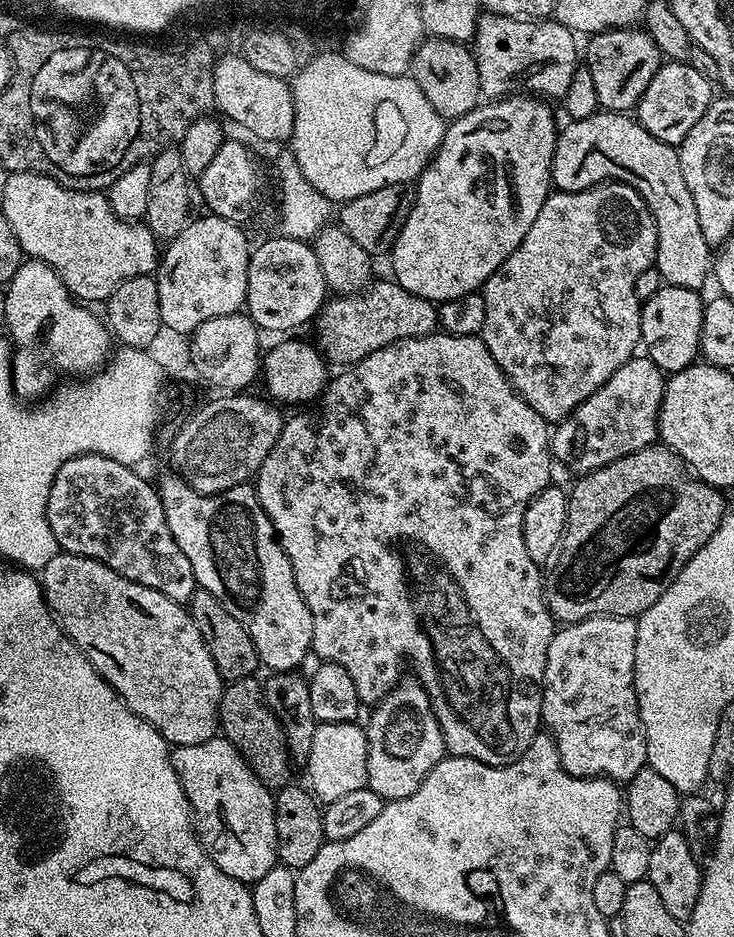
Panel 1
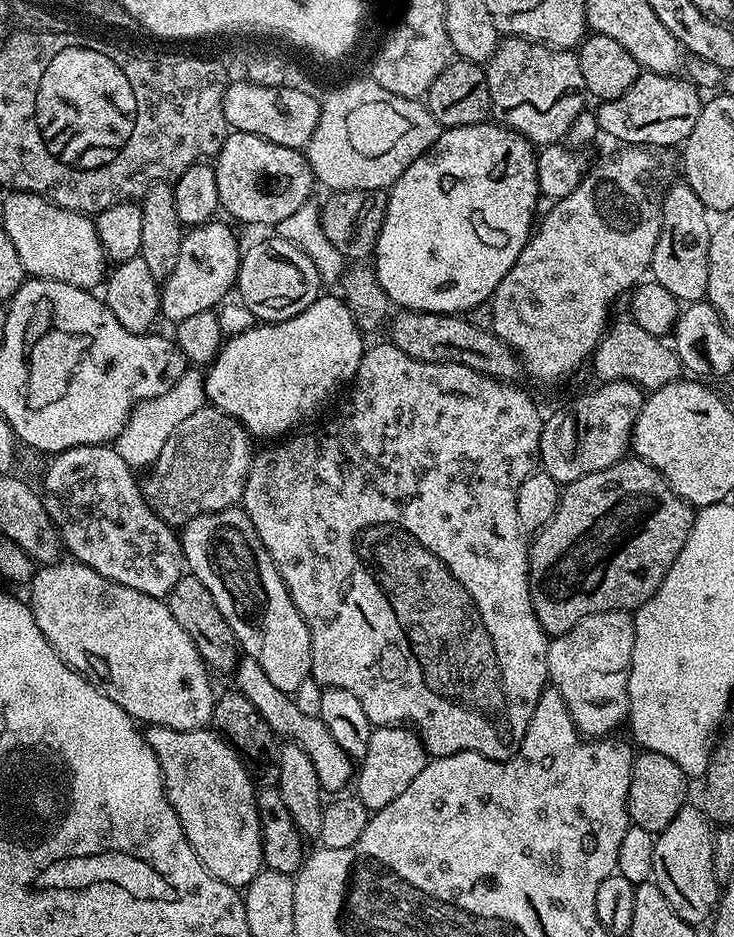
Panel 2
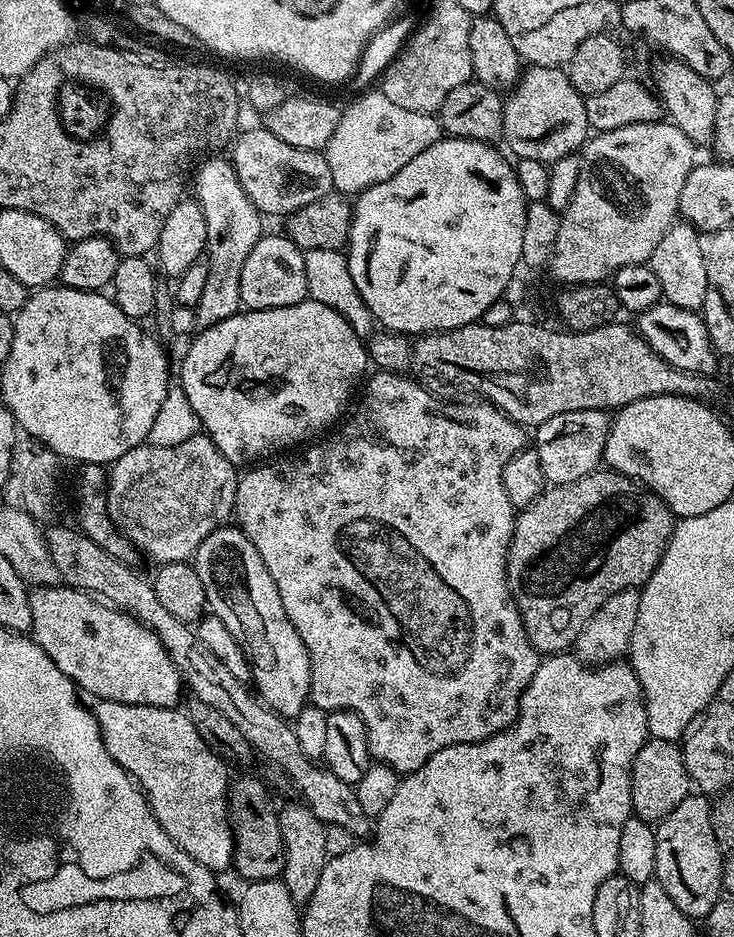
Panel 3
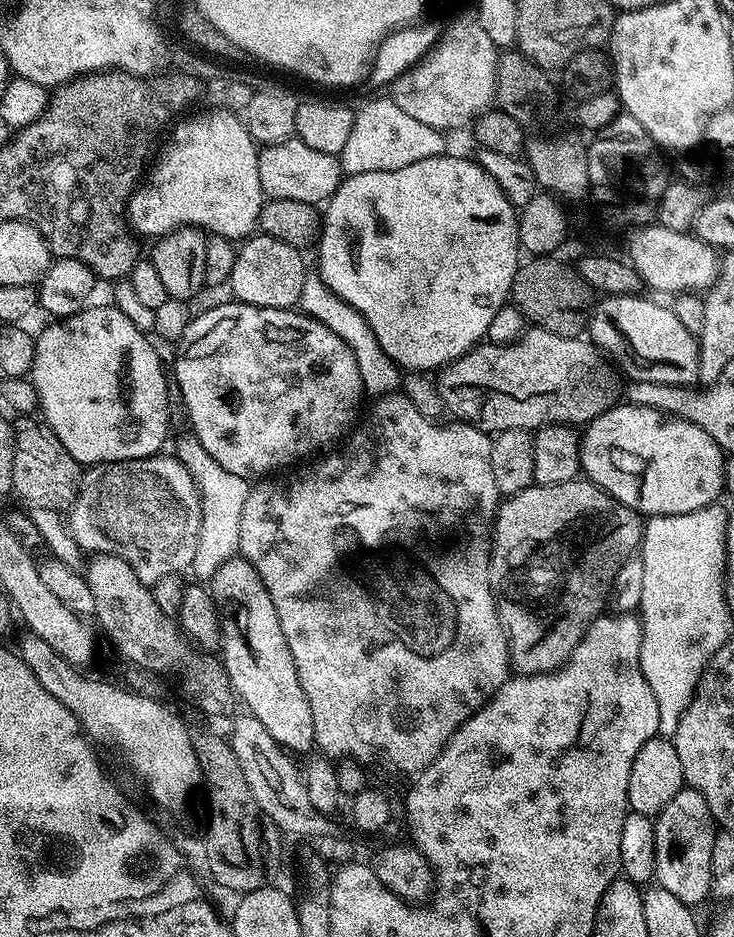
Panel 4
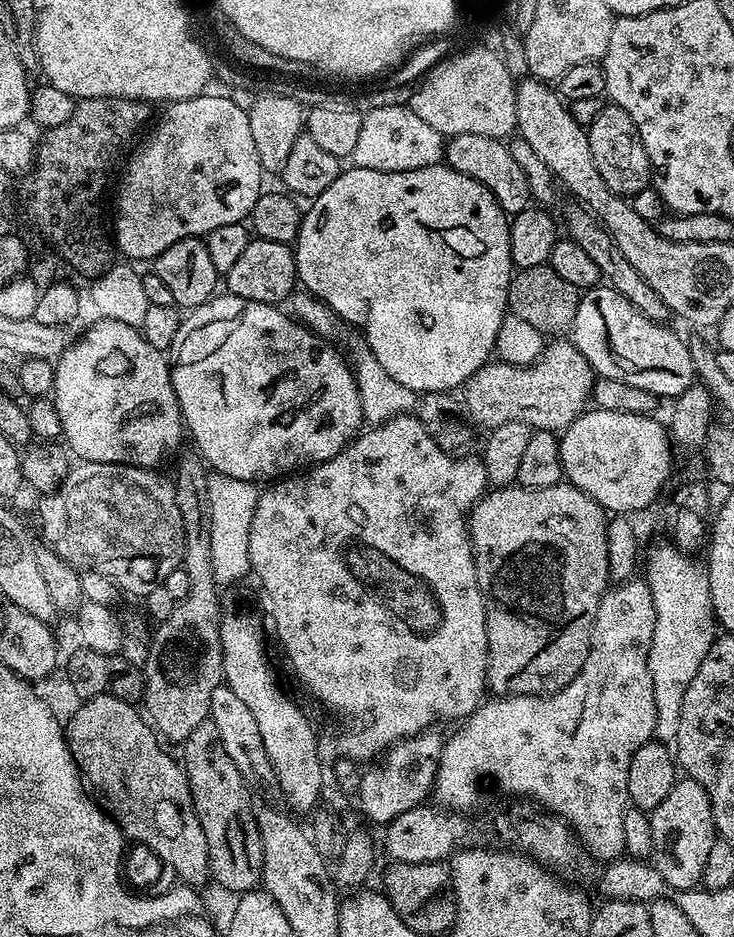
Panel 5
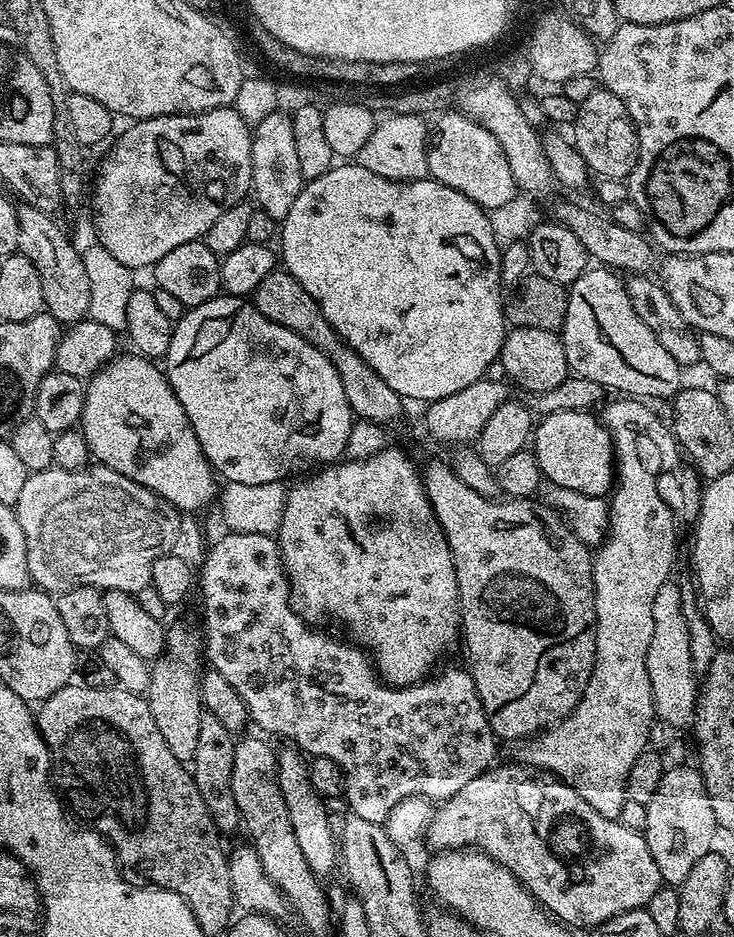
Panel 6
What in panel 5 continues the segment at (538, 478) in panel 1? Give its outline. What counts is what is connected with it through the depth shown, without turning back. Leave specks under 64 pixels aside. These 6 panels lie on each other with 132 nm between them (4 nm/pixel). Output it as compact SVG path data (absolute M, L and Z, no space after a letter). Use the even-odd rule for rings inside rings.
M416 414L396 416L384 424L361 431L347 448L334 454L334 458L324 460L321 464L313 464L307 470L285 475L269 483L265 487L269 488L260 492L254 522L250 524L248 566L251 575L260 579L260 584L272 603L272 624L276 627L276 636L280 639L297 678L330 711L337 712L342 719L348 720L337 736L319 737L320 760L326 766L343 759L375 761L398 741L429 731L439 720L463 721L485 699L488 682L486 618L482 590L478 586L472 535L468 533L468 518L473 506L485 495L489 482L483 459L460 459L464 458L439 448L438 442L423 428L420 417Z

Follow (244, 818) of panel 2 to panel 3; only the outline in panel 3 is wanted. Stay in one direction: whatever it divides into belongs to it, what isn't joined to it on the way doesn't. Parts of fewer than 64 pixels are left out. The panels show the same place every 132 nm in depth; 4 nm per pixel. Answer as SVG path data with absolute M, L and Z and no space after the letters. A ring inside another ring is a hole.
M96 700L94 715L110 758L114 758L114 762L118 762L118 766L126 769L136 781L162 830L166 830L172 841L203 868L214 874L220 874L223 868L231 869L232 827L228 825L230 768L218 754L214 754L214 750L210 750L210 746L206 746L206 742L202 742L202 734L194 730L194 722L190 722L187 711L179 707L134 706L126 702Z

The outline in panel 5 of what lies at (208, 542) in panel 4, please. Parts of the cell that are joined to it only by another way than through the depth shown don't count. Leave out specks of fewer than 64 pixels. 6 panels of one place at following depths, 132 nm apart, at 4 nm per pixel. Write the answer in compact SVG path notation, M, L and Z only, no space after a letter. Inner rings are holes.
M212 472L209 484L210 545L213 555L213 576L217 585L232 584L249 575L248 547L250 546L250 524L254 522L256 503L260 497L257 485L251 480L239 480Z

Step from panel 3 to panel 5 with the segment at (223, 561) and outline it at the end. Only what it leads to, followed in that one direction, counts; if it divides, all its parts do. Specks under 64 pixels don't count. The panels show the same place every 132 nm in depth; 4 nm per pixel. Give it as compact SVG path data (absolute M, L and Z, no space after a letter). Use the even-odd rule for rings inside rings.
M225 599L220 618L220 638L224 648L223 679L254 714L262 743L272 762L275 783L280 783L280 788L288 799L287 807L293 813L311 813L321 803L322 774L326 770L326 765L320 760L318 732L312 729L307 714L280 689L264 650L263 626L258 624L257 618L250 611Z

